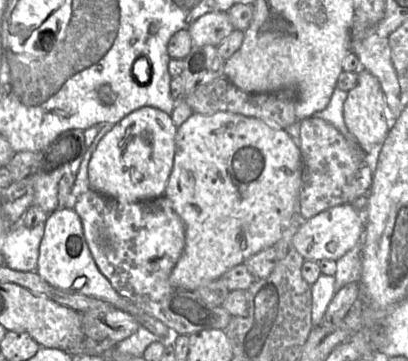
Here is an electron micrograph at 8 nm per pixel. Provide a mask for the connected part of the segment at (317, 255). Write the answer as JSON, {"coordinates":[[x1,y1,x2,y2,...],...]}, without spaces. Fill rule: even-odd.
{"coordinates":[[342,204,302,221,292,240,296,250,307,261,317,262,327,259,337,262,360,239,364,242,364,227,364,215,359,213,353,204]]}

